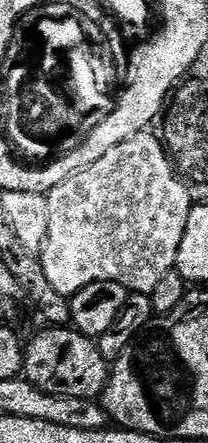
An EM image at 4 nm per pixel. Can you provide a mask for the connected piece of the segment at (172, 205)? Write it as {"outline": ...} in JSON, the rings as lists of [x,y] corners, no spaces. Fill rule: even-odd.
{"outline":[[[144,130],[138,135],[128,137],[128,141],[120,141],[120,145],[108,149],[108,153],[104,153],[104,157],[100,157],[100,161],[96,161],[96,165],[88,165],[84,170],[77,171],[75,175],[70,175],[64,181],[60,181],[60,185],[56,185],[52,190],[46,192],[48,237],[45,245],[42,246],[40,258],[44,277],[48,277],[48,285],[52,285],[52,289],[56,289],[56,293],[69,297],[80,289],[84,289],[84,285],[92,285],[96,280],[103,279],[124,285],[127,292],[149,295],[152,289],[156,289],[156,284],[164,278],[164,273],[175,270],[180,253],[180,241],[184,241],[184,229],[188,225],[188,217],[190,216],[192,191],[187,184],[182,182],[178,172],[175,171],[161,138],[157,134],[150,134],[149,130]]]}

